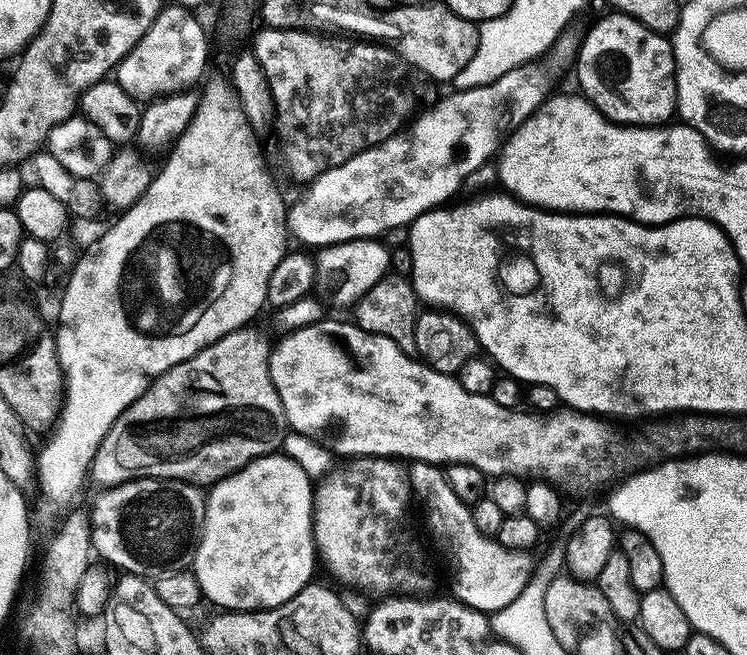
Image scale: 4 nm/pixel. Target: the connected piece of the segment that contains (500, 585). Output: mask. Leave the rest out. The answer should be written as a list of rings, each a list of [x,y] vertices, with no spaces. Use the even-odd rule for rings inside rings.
[[[423,462],[413,463],[410,468],[410,483],[415,499],[421,500],[428,511],[429,526],[442,539],[448,540],[452,547],[452,560],[456,563],[455,599],[485,614],[502,610],[502,606],[510,606],[510,602],[514,602],[514,598],[518,598],[518,594],[522,594],[522,590],[530,582],[534,571],[531,555],[528,552],[515,552],[495,542],[490,543],[489,537],[481,534],[474,526],[471,507],[463,504],[458,494],[450,490],[443,467]]]

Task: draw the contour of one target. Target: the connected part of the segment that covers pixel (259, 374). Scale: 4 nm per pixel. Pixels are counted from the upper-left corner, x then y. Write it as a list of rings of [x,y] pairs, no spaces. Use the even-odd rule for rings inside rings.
[[[245,326],[226,334],[186,362],[178,362],[178,366],[155,377],[144,393],[112,423],[94,454],[92,468],[121,472],[124,480],[185,480],[188,484],[211,486],[244,468],[251,460],[273,455],[284,443],[284,435],[289,431],[288,419],[270,378],[270,343],[254,329]]]

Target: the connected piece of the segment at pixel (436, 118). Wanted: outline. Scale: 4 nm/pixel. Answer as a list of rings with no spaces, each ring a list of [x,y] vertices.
[[[557,37],[547,53],[546,61],[533,62],[517,66],[496,81],[480,85],[474,89],[453,91],[453,96],[445,98],[441,104],[417,115],[411,121],[409,136],[397,134],[381,144],[354,154],[342,166],[326,170],[317,180],[307,185],[308,194],[301,204],[288,208],[288,231],[296,236],[304,245],[312,250],[328,248],[332,244],[346,243],[348,240],[380,238],[383,232],[392,232],[395,228],[407,229],[413,220],[417,220],[423,212],[447,205],[456,191],[465,187],[465,181],[475,177],[476,172],[488,159],[499,153],[505,140],[526,118],[530,118],[543,106],[544,101],[553,95],[552,83],[556,75],[564,67],[575,61],[580,50],[581,38]]]

